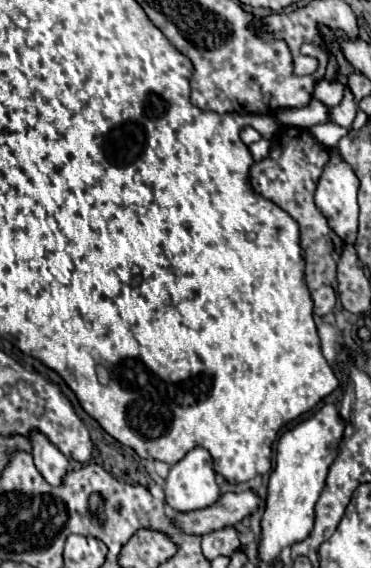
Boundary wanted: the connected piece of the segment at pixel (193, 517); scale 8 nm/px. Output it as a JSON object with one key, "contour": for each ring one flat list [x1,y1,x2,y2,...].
{"contour":[[244,491,244,493,224,493,216,505,190,511,190,513,180,513,176,519,190,531,190,535,206,535,216,529,224,529,228,525,236,525,254,509,258,509,260,495,254,491]]}

